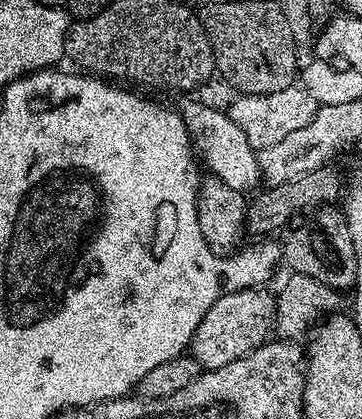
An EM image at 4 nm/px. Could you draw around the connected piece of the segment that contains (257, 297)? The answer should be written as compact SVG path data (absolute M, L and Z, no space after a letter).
M267 288L254 290L238 290L221 294L219 299L205 312L201 324L197 324L197 332L189 347L190 357L196 358L203 370L225 368L225 364L233 364L233 360L241 360L249 352L253 352L272 337L275 325L276 295Z

